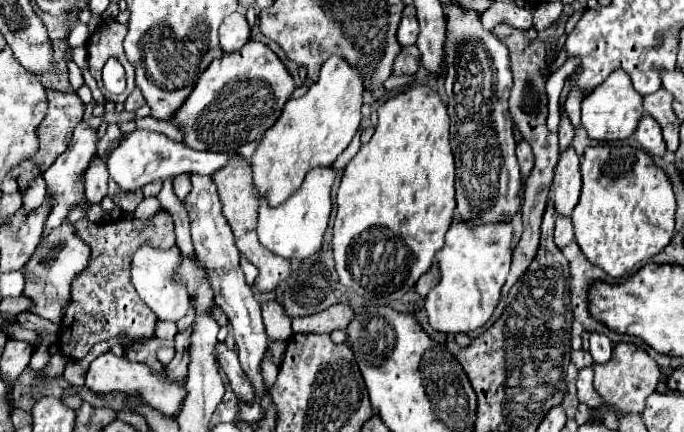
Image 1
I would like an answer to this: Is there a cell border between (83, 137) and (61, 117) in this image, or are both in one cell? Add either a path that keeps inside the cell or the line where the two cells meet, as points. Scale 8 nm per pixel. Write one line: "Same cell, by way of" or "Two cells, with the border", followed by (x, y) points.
Two cells, with the border (44, 176), (45, 171), (51, 168), (57, 157), (60, 157), (68, 149), (76, 126), (83, 120)

